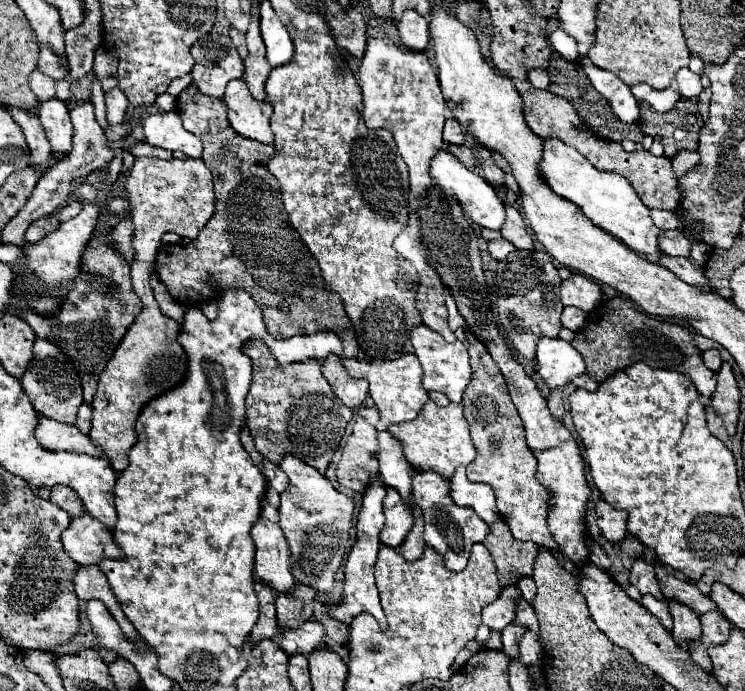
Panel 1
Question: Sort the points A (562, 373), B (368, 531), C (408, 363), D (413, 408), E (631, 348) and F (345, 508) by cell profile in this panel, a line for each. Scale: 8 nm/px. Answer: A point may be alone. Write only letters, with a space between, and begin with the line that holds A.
A
B
C D
E
F

